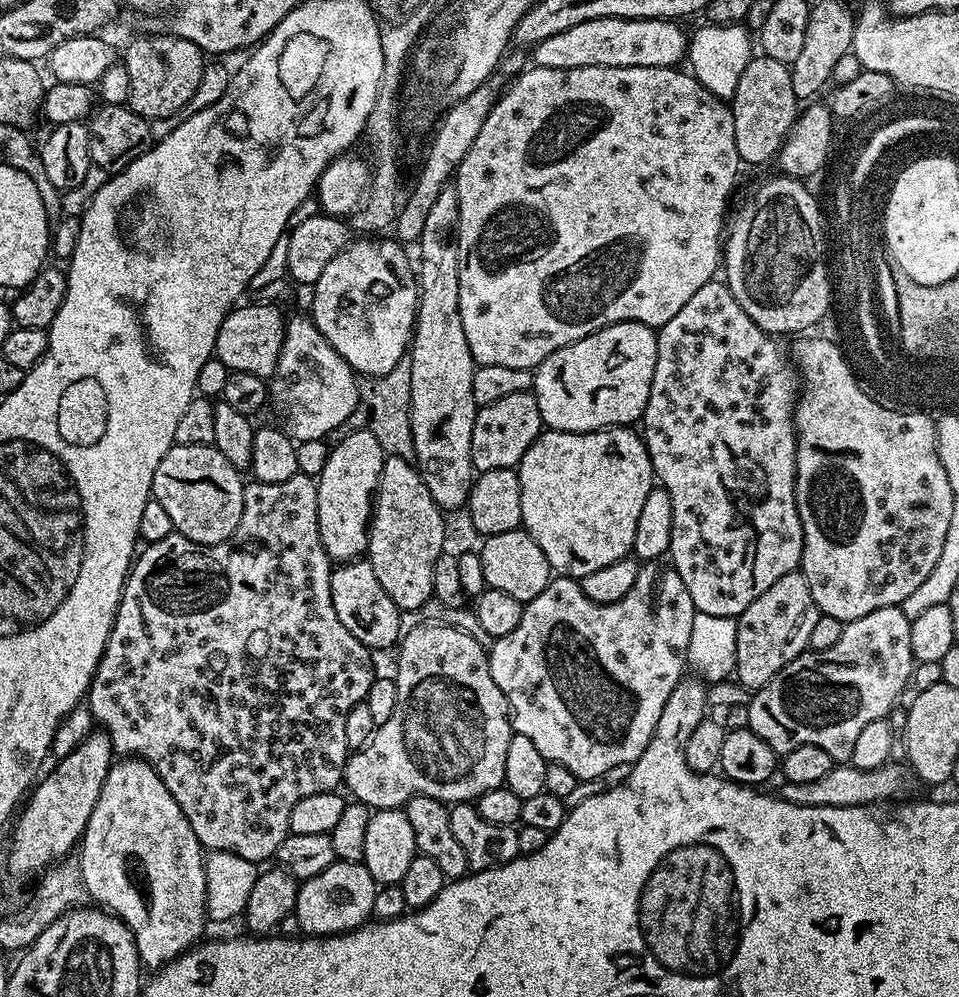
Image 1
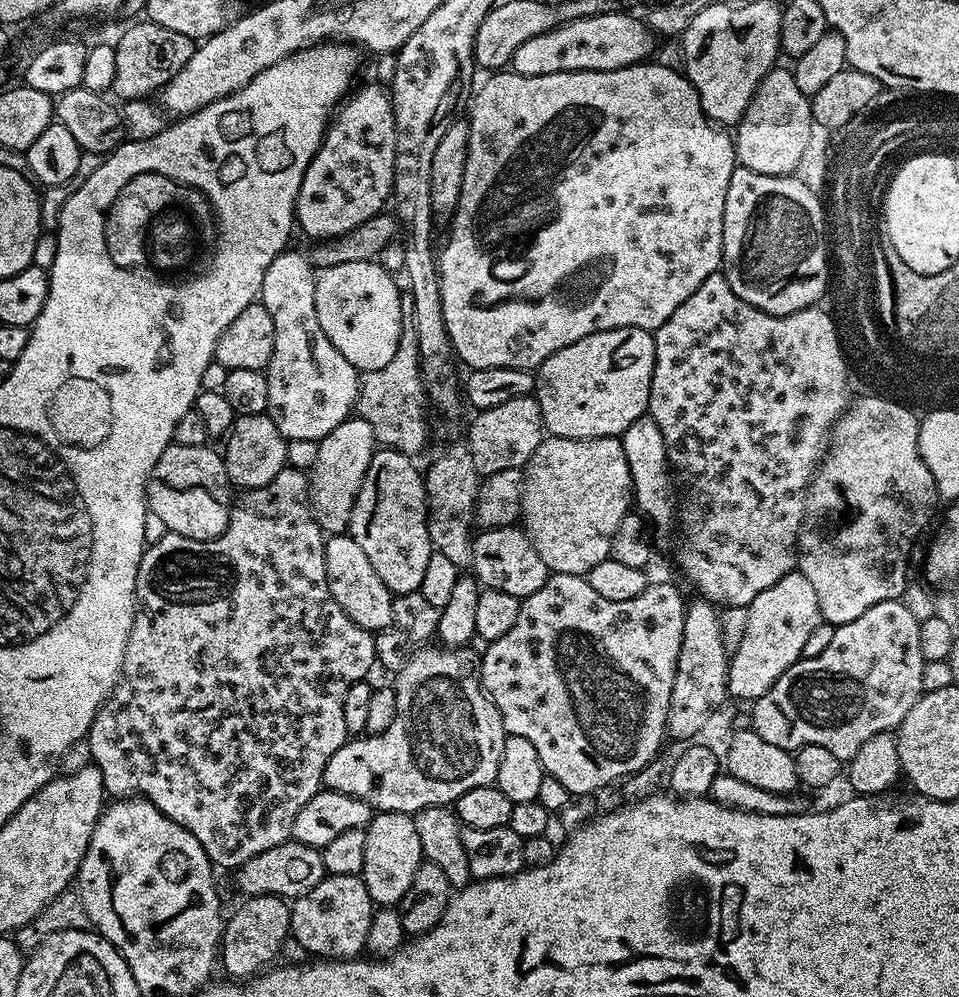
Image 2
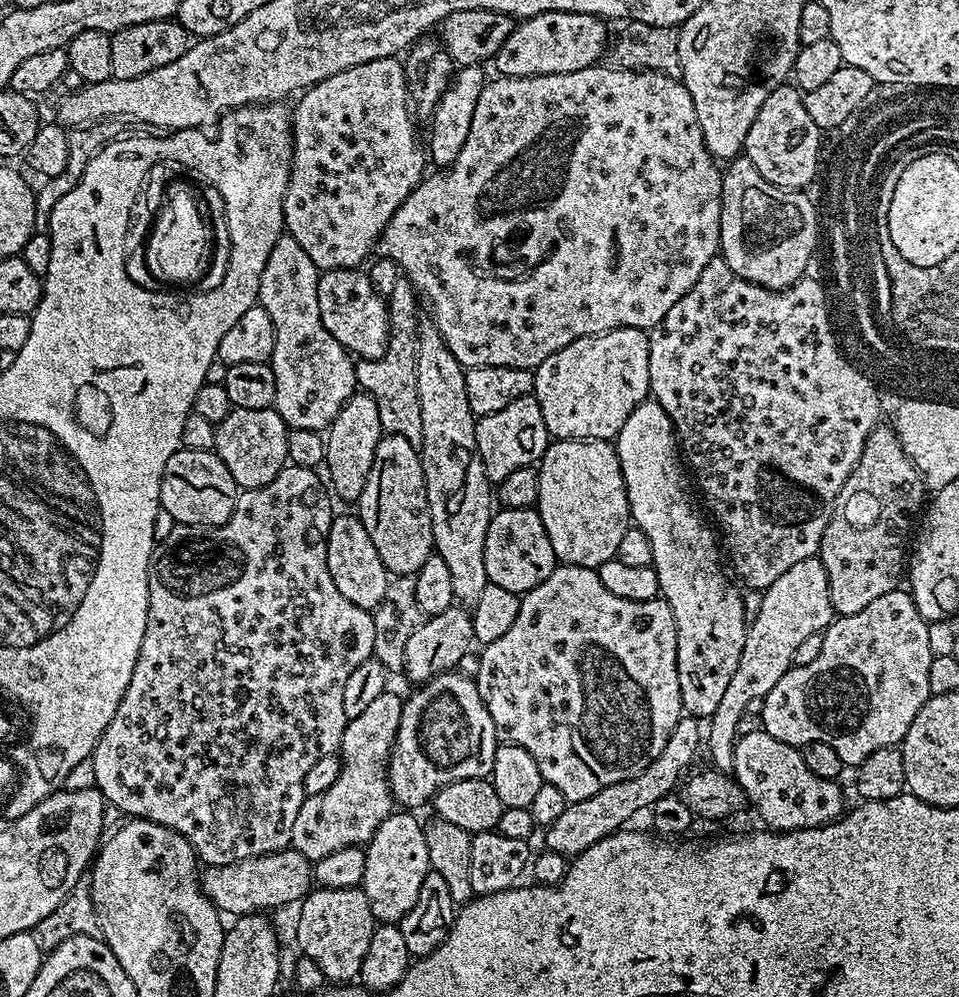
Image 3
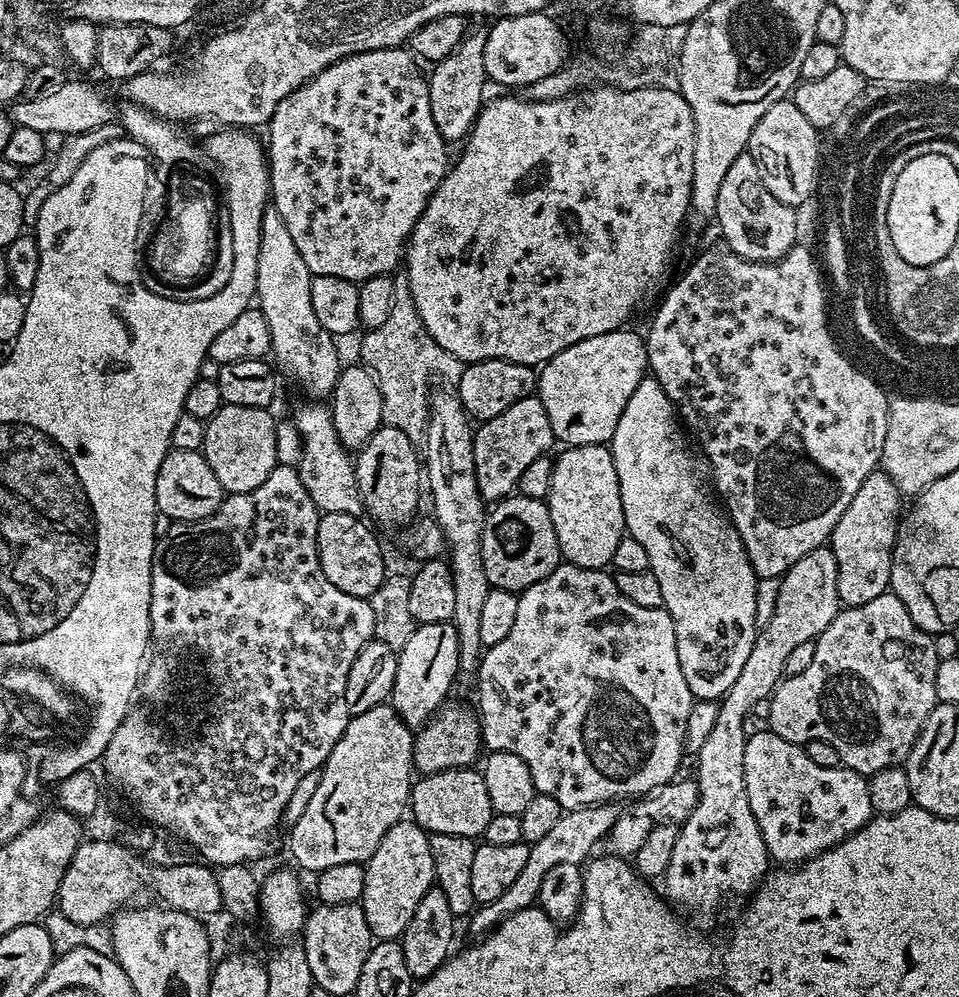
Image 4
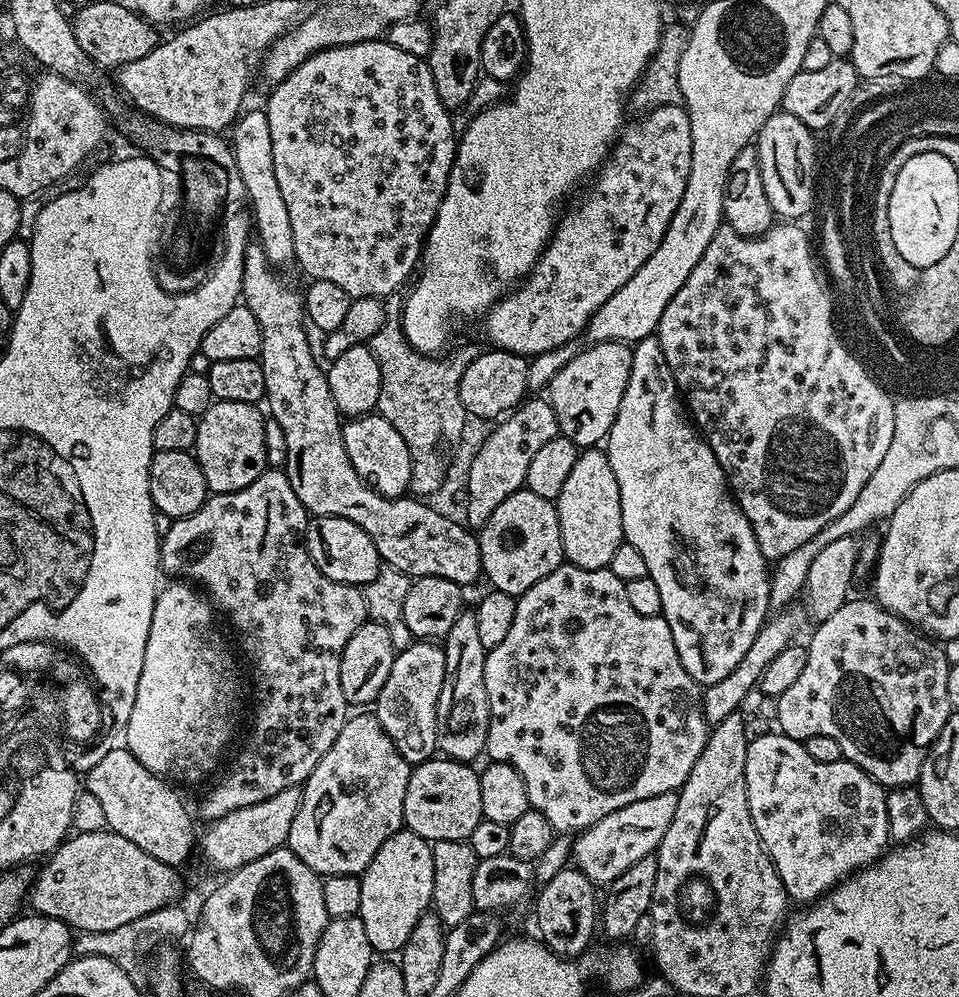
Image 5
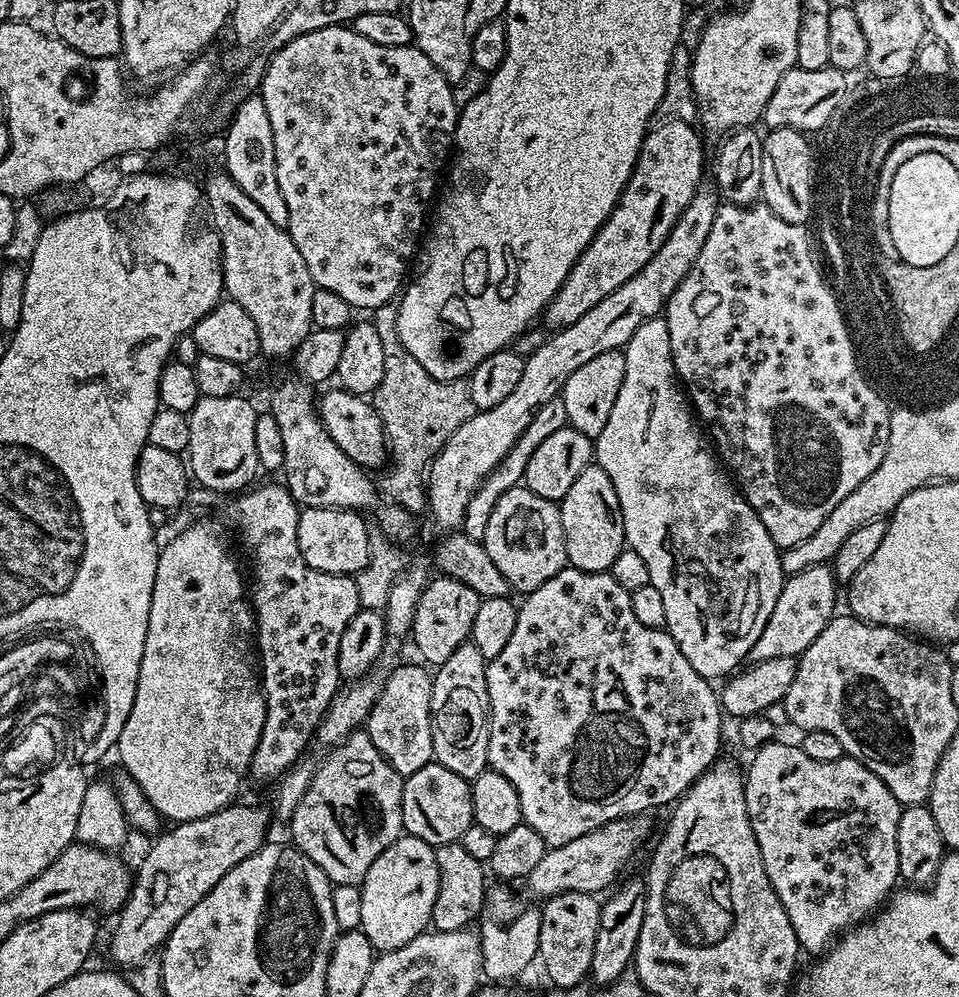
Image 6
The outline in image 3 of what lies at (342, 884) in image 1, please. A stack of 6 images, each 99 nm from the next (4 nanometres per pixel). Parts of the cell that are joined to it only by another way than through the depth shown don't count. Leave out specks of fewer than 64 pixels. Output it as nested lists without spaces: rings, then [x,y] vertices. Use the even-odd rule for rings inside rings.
[[[317,887],[299,901],[299,908],[295,947],[303,956],[314,961],[318,970],[322,970],[325,981],[355,981],[362,970],[362,958],[366,958],[366,950],[370,946],[370,934],[374,934],[378,923],[363,887],[350,890]]]

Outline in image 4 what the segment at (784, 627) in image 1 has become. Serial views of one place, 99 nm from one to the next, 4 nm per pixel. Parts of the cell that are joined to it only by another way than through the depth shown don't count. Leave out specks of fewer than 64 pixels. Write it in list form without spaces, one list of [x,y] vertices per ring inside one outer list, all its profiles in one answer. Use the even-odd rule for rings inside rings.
[[[831,547],[810,550],[810,554],[806,554],[806,558],[798,558],[798,562],[794,562],[794,566],[790,566],[787,572],[779,577],[779,581],[778,602],[775,603],[774,610],[770,614],[770,622],[766,622],[766,626],[757,631],[756,641],[750,650],[750,658],[746,658],[746,666],[742,666],[742,674],[734,678],[734,686],[730,686],[730,690],[719,701],[718,718],[715,719],[702,750],[694,756],[696,760],[694,779],[700,788],[700,797],[694,810],[686,817],[684,823],[679,825],[680,837],[678,842],[674,842],[674,850],[670,854],[670,866],[666,866],[662,877],[663,895],[681,913],[697,912],[700,916],[712,916],[723,906],[724,900],[730,899],[731,896],[747,897],[755,892],[757,884],[770,871],[766,842],[758,830],[758,822],[754,822],[754,810],[750,810],[750,798],[746,798],[744,777],[746,737],[742,730],[742,722],[746,722],[754,702],[771,697],[775,692],[776,685],[784,676],[786,658],[790,653],[801,642],[810,642],[822,635],[826,626],[834,622],[842,607],[838,594],[838,562],[834,562]]]

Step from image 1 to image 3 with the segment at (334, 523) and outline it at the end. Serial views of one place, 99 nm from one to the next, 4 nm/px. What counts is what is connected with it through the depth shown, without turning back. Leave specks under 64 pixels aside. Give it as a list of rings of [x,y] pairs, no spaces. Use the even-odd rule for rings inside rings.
[[[363,390],[353,392],[351,398],[342,406],[342,410],[338,410],[338,418],[334,418],[334,422],[326,430],[326,480],[337,497],[340,495],[344,500],[359,501],[366,486],[366,474],[370,474],[370,466],[374,462],[374,450],[383,432],[384,427],[378,418],[378,406],[374,398]]]

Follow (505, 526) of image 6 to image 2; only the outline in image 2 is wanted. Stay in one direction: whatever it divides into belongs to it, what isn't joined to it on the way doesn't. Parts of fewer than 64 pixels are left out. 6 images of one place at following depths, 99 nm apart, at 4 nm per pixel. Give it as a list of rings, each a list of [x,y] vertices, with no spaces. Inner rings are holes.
[[[520,526],[483,529],[472,543],[470,568],[484,588],[502,590],[521,598],[534,594],[534,590],[542,587],[550,575],[548,564],[536,549],[532,537]]]

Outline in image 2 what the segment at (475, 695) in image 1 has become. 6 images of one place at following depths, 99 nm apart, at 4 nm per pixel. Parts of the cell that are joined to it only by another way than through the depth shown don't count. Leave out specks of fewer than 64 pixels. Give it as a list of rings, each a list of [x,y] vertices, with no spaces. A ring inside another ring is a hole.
[[[417,647],[406,666],[395,673],[394,722],[390,722],[390,726],[381,732],[349,739],[341,748],[334,750],[334,754],[330,754],[323,782],[327,791],[365,800],[376,812],[414,814],[431,804],[455,805],[466,790],[496,783],[506,733],[494,702],[480,683],[478,656],[467,647],[428,647]]]

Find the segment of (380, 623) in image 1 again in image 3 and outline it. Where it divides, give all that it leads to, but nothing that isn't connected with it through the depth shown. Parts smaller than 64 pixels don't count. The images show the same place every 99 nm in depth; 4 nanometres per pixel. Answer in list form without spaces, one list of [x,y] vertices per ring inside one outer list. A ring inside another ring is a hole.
[[[354,514],[337,515],[331,524],[327,542],[326,562],[330,566],[330,578],[334,578],[334,586],[338,586],[338,591],[345,598],[350,598],[354,606],[369,610],[377,608],[388,593],[390,573],[378,556],[374,542],[370,542],[365,524]]]

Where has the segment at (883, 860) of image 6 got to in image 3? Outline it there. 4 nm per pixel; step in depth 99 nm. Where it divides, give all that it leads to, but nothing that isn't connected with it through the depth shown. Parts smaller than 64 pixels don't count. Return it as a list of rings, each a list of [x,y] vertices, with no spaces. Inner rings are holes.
[[[763,730],[737,739],[731,775],[742,786],[748,803],[765,820],[769,829],[793,832],[799,828],[820,828],[840,819],[845,811],[844,796],[836,780],[818,778],[806,767],[803,751],[795,744],[778,742]]]

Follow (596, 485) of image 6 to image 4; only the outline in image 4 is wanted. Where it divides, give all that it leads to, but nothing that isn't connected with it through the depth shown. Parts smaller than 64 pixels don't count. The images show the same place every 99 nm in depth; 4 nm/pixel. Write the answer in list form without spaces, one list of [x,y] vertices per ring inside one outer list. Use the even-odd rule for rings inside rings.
[[[587,444],[586,446],[578,446],[577,448],[568,446],[563,449],[564,453],[559,457],[555,457],[552,465],[552,477],[550,478],[550,490],[546,497],[546,503],[550,510],[550,522],[554,522],[554,534],[558,538],[558,546],[560,547],[561,557],[567,563],[574,566],[582,566],[583,568],[599,568],[607,569],[611,565],[614,558],[614,550],[618,550],[618,542],[626,535],[624,526],[624,511],[622,510],[622,494],[618,486],[618,470],[614,466],[614,458],[612,457],[611,447],[603,444]]]

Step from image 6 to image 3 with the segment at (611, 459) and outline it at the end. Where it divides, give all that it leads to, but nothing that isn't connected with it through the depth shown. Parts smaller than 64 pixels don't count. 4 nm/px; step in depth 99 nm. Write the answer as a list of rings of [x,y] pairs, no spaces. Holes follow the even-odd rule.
[[[651,398],[644,400],[630,414],[630,418],[626,418],[614,443],[618,462],[622,466],[624,485],[628,491],[628,514],[631,523],[640,528],[650,542],[651,565],[658,574],[660,596],[668,603],[674,614],[678,638],[676,665],[681,709],[689,716],[710,718],[714,710],[718,710],[718,702],[722,702],[722,694],[726,694],[726,686],[730,686],[730,678],[734,678],[734,670],[738,670],[738,658],[746,642],[748,624],[745,623],[743,616],[741,589],[736,589],[728,581],[729,573],[726,568],[724,573],[724,568],[720,565],[722,548],[718,543],[717,533],[713,531],[710,524],[708,529],[708,524],[704,521],[705,513],[703,511],[700,513],[696,509],[695,502],[692,501],[693,489],[690,487],[690,476],[680,455],[676,443],[676,431],[672,428],[666,410],[662,410],[662,406],[656,400]]]

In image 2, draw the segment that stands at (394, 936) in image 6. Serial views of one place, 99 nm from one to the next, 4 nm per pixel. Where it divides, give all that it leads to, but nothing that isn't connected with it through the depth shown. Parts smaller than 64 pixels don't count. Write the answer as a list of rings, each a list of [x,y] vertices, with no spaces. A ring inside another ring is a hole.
[[[376,812],[366,825],[366,862],[362,873],[366,882],[366,890],[370,890],[370,898],[376,906],[396,906],[401,898],[410,890],[410,882],[414,882],[414,874],[424,860],[422,842],[418,842],[418,829],[415,828],[412,816],[406,812]]]

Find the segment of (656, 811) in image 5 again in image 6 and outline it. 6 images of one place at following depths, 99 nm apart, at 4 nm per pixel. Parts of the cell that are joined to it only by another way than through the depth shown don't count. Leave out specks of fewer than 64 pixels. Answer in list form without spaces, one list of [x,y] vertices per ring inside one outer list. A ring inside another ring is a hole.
[[[648,814],[623,816],[621,820],[612,820],[574,842],[566,842],[557,848],[549,847],[542,862],[530,870],[526,885],[539,898],[562,894],[564,891],[582,891],[600,894],[600,891],[619,874],[624,863],[644,844],[644,839],[652,832],[652,819]]]

